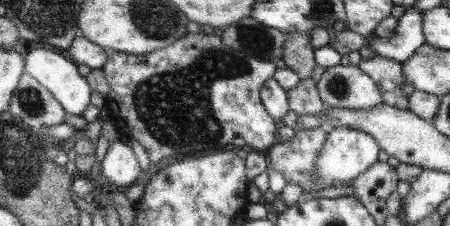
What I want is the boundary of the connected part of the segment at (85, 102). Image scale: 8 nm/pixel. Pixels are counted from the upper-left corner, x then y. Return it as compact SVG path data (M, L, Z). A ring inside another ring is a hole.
M47 47L43 49L31 49L26 56L26 72L31 74L39 83L42 83L54 97L63 105L65 112L72 115L81 116L83 111L91 105L91 95L93 91L88 78L79 73L78 62L67 59L61 53L49 51Z

